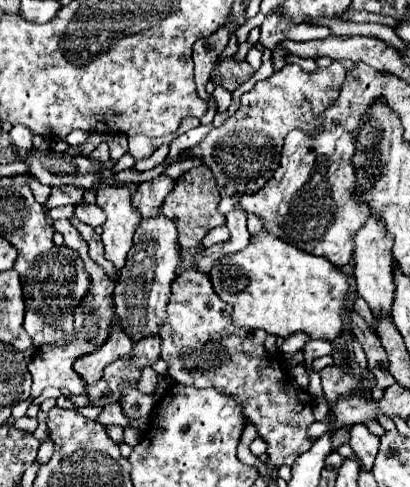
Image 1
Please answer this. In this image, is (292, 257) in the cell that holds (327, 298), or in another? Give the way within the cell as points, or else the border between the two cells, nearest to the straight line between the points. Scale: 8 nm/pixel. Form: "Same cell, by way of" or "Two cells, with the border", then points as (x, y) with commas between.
Same cell, by way of (310, 300)

